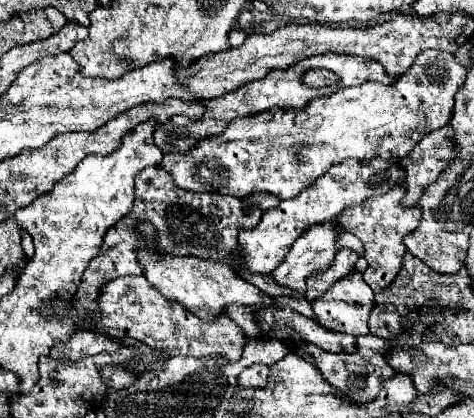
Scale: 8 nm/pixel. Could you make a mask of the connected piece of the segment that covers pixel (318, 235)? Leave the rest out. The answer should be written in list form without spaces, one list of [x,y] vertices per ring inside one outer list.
[[[336,217],[336,219],[332,219],[332,221],[326,221],[324,225],[314,225],[314,227],[310,227],[302,237],[298,237],[298,241],[292,245],[290,253],[286,255],[286,259],[284,259],[284,261],[276,267],[276,271],[272,273],[274,279],[276,279],[276,283],[286,285],[286,287],[292,287],[292,289],[304,293],[304,291],[306,291],[306,279],[308,279],[310,275],[314,275],[314,273],[326,271],[326,269],[332,265],[334,255],[338,253],[338,249],[348,247],[348,249],[356,251],[358,255],[362,255],[362,243],[360,243],[360,239],[358,239],[356,235],[350,235],[348,231],[338,229],[338,227],[340,227],[338,219],[340,219],[340,217]]]

